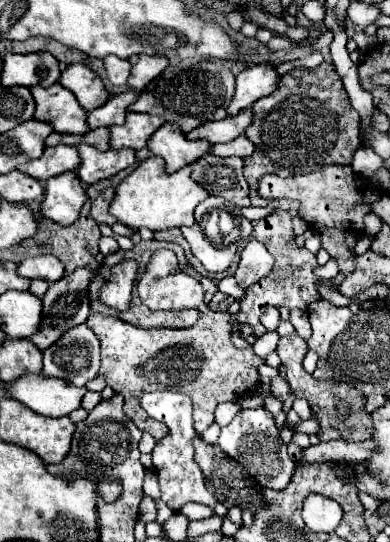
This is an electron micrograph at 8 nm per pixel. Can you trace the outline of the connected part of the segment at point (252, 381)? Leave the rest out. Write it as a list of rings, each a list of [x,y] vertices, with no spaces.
[[[207,304],[199,306],[199,320],[189,328],[137,328],[113,316],[91,314],[87,324],[101,340],[101,372],[107,384],[125,396],[125,414],[135,422],[141,432],[151,434],[155,440],[167,436],[165,424],[147,416],[139,400],[143,392],[173,390],[191,396],[195,430],[203,432],[213,424],[213,412],[221,402],[233,402],[261,386],[257,368],[265,364],[251,346],[235,348],[229,336],[229,314],[213,312]]]

